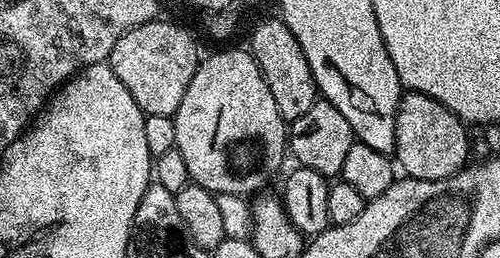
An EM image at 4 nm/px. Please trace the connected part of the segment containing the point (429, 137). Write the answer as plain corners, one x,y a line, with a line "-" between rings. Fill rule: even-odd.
404,92
399,98
395,119
394,160
407,177
443,181
468,164
467,132
468,126
459,120
459,116
437,103
437,99
424,93

